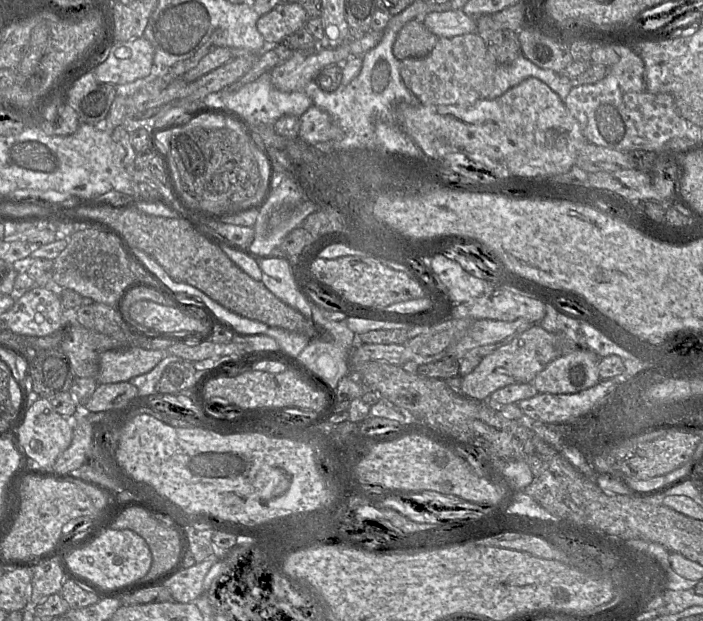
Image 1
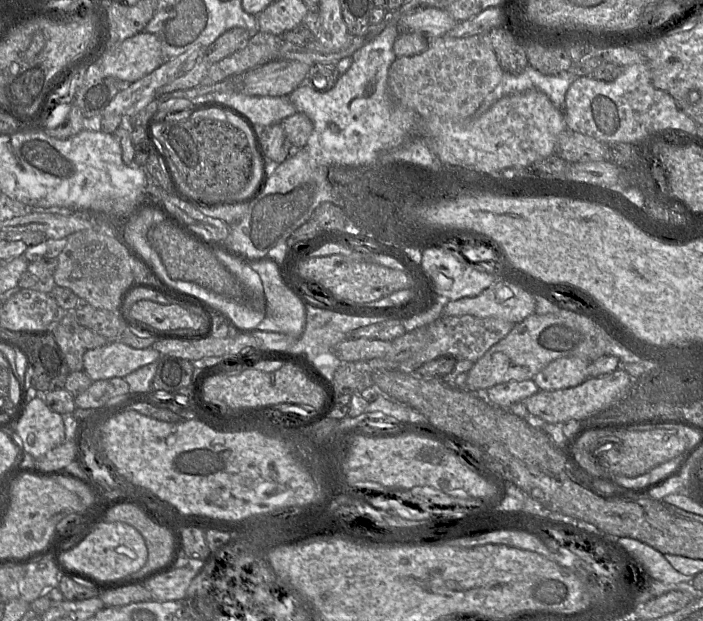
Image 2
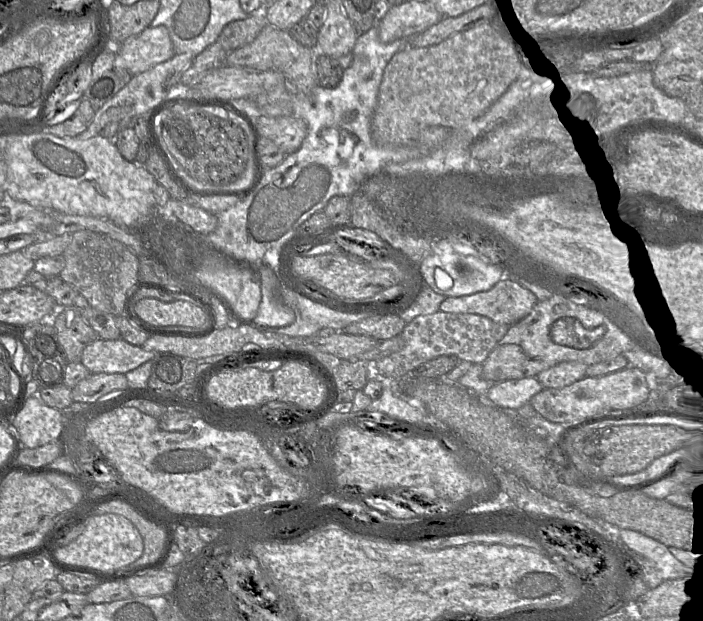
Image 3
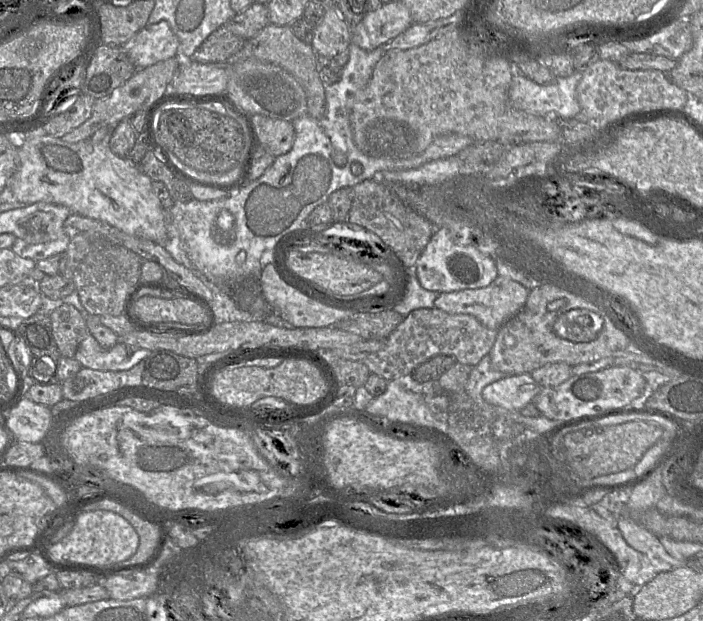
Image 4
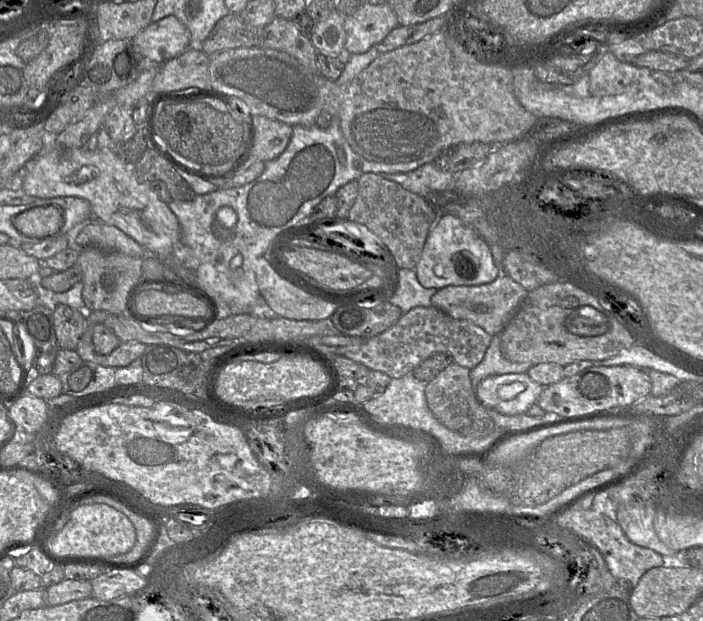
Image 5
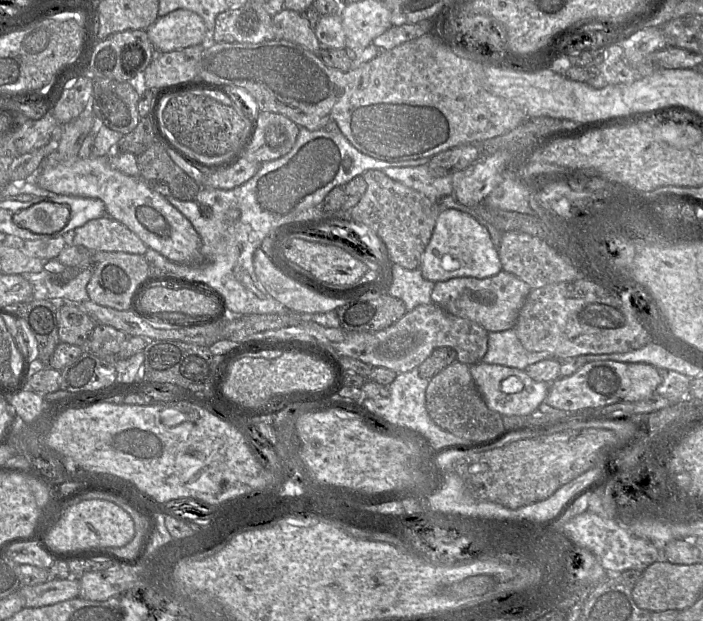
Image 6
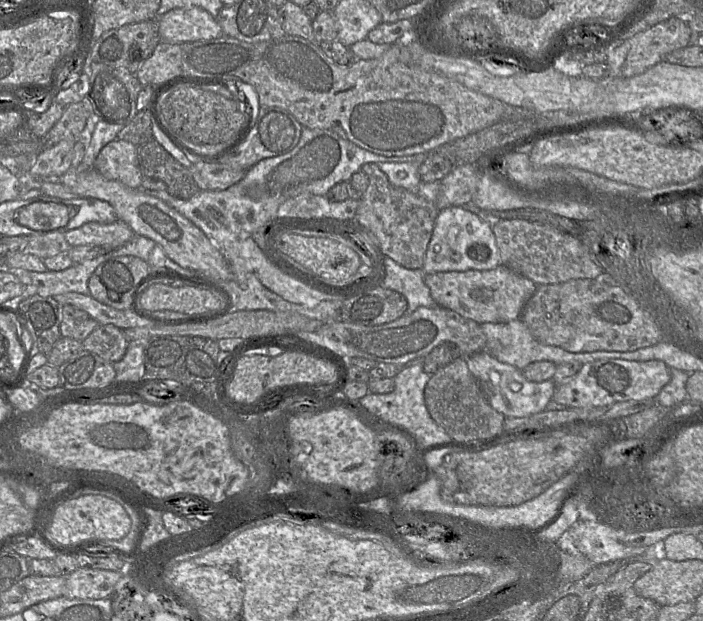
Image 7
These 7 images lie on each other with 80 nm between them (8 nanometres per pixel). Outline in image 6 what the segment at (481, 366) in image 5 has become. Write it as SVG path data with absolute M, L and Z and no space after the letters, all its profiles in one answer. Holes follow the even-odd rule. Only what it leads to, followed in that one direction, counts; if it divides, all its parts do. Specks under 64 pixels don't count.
M515 329L500 332L488 332L488 346L483 362L502 365L519 370L546 359L556 359L547 352L530 352L518 339Z

